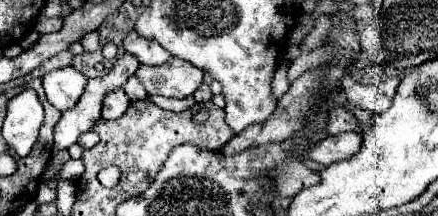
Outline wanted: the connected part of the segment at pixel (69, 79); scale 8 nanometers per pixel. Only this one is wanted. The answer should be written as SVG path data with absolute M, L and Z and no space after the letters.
M72 66L48 72L42 80L44 80L44 92L48 102L58 110L72 108L86 86L86 76Z

